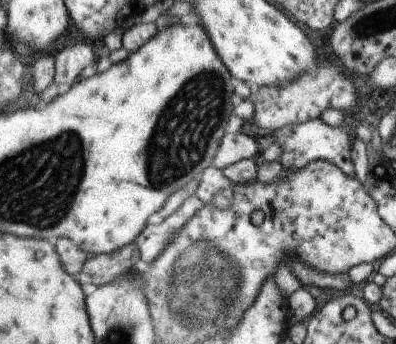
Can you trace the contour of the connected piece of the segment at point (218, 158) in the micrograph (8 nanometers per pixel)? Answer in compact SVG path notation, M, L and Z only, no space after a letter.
M245 133L227 134L221 138L219 147L213 156L212 167L221 171L225 166L234 164L239 160L256 158L258 144Z

